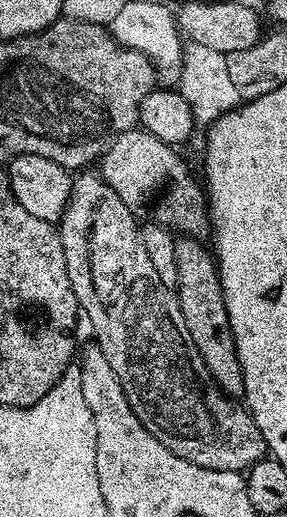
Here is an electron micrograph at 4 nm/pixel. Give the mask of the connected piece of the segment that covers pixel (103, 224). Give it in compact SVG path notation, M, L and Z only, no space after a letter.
M82 170L73 177L70 198L56 227L60 242L64 246L64 262L68 266L68 282L72 282L72 290L78 299L79 309L84 313L85 319L86 316L90 319L90 324L94 327L94 336L98 339L95 340L96 346L102 351L104 358L108 358L108 366L112 366L112 370L116 370L116 378L120 378L120 386L124 386L128 406L132 406L136 418L140 418L144 430L148 430L148 434L152 434L152 438L160 438L160 442L164 442L164 446L168 446L168 450L172 450L172 454L190 460L196 466L204 466L208 470L245 473L257 460L263 459L267 455L266 443L256 422L237 399L227 396L221 388L207 382L208 373L204 366L204 358L200 358L200 350L196 350L196 346L188 334L188 326L184 326L184 314L180 314L177 295L168 286L164 286L164 282L160 282L159 276L156 275L156 269L152 266L152 261L149 260L148 254L144 250L140 224L135 213L130 211L120 198L120 194L116 194L116 190L112 190L112 186L108 186L108 182L104 182L97 171L90 171L94 170Z

